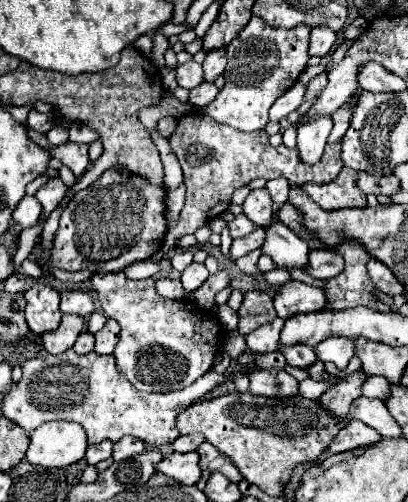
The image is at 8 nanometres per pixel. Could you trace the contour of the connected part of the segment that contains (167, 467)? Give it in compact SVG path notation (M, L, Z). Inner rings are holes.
M173 452L167 458L163 458L163 462L159 462L157 472L163 472L171 478L177 478L179 482L183 482L187 486L197 484L201 478L199 454L197 452L187 452L187 454Z

